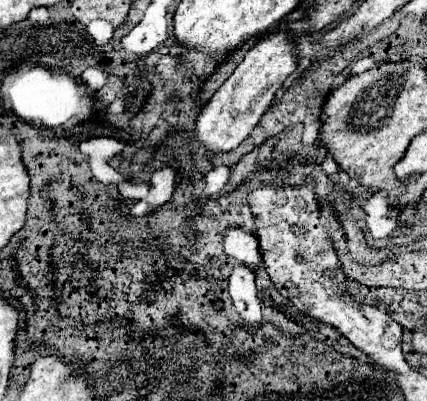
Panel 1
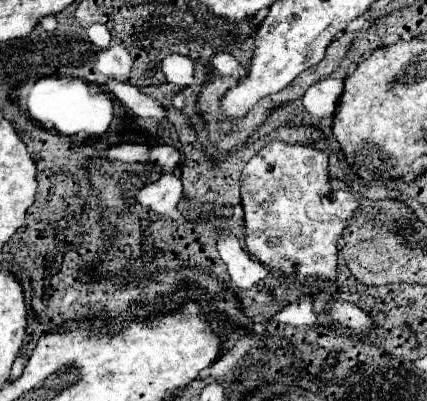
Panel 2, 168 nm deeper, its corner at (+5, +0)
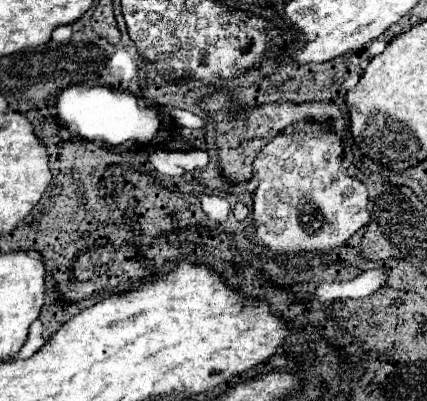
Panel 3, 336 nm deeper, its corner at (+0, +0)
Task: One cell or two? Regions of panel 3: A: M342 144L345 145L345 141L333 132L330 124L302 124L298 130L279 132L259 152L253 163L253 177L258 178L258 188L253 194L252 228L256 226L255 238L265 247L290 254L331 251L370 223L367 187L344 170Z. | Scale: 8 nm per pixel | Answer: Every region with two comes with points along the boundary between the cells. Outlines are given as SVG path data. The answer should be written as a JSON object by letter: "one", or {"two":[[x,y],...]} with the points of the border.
{"A":"one"}

